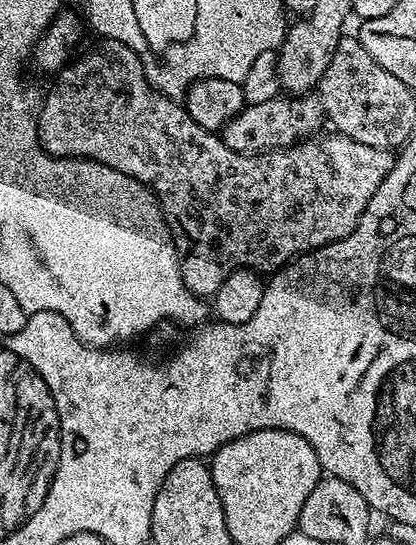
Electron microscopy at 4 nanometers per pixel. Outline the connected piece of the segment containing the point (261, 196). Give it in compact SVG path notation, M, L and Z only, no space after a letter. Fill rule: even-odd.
M101 38L96 42L98 44L90 52L83 53L78 60L76 57L56 73L54 80L57 81L54 82L53 89L44 93L41 107L37 112L37 137L41 143L41 149L48 156L94 160L103 166L111 166L123 174L134 176L140 184L152 190L157 201L161 203L161 213L164 214L165 222L169 225L169 233L173 236L177 258L181 261L183 282L198 298L212 298L219 290L219 286L223 286L227 274L231 274L236 268L252 268L255 272L272 274L278 268L294 263L299 256L312 254L331 242L347 238L347 234L351 234L351 230L359 222L367 202L371 202L371 194L379 190L383 178L387 178L387 174L393 168L395 156L390 149L363 146L363 142L355 142L355 138L347 138L342 132L336 130L310 136L309 139L293 144L290 148L276 148L270 152L260 152L258 156L240 156L222 142L220 135L209 132L203 126L199 126L199 122L192 120L187 114L184 103L178 102L172 96L165 96L150 84L145 76L145 68L141 64L141 59L135 54L135 50L131 50L118 40Z

